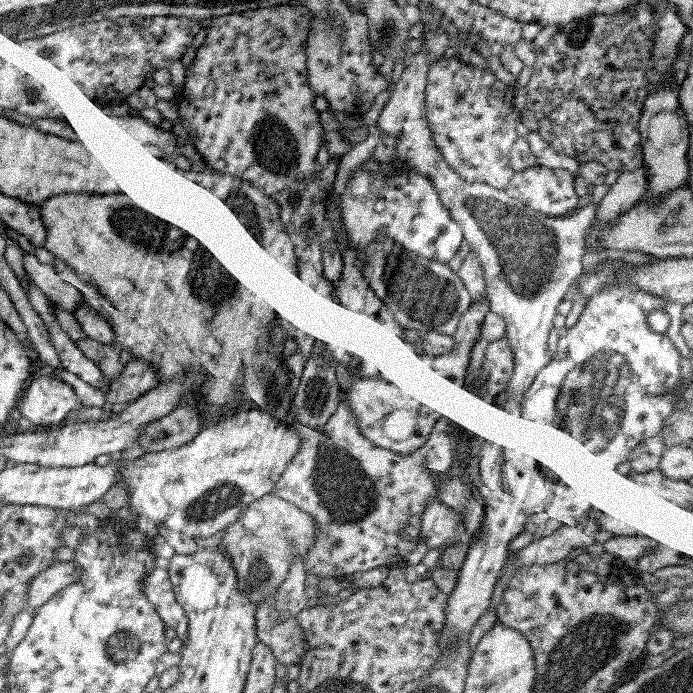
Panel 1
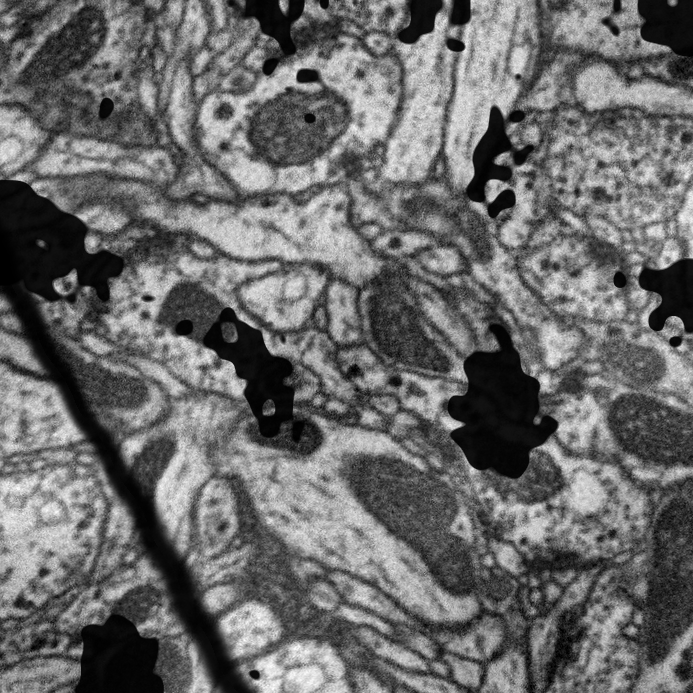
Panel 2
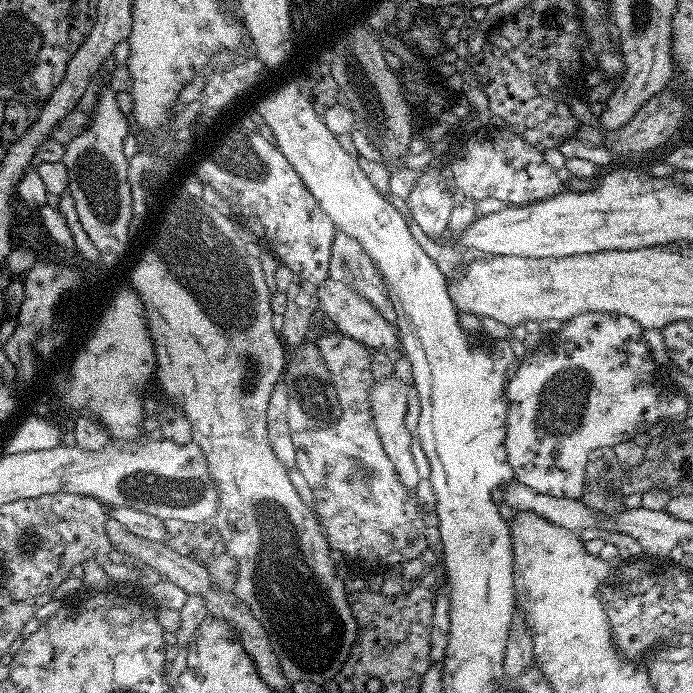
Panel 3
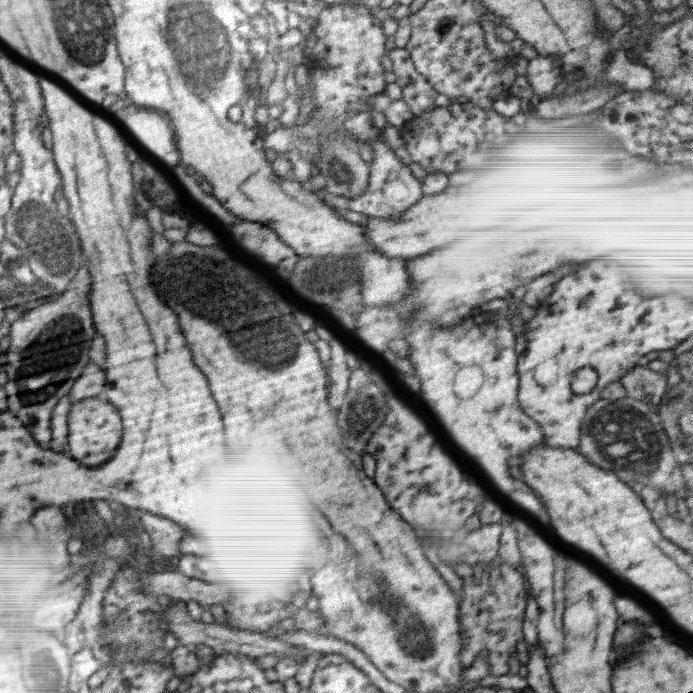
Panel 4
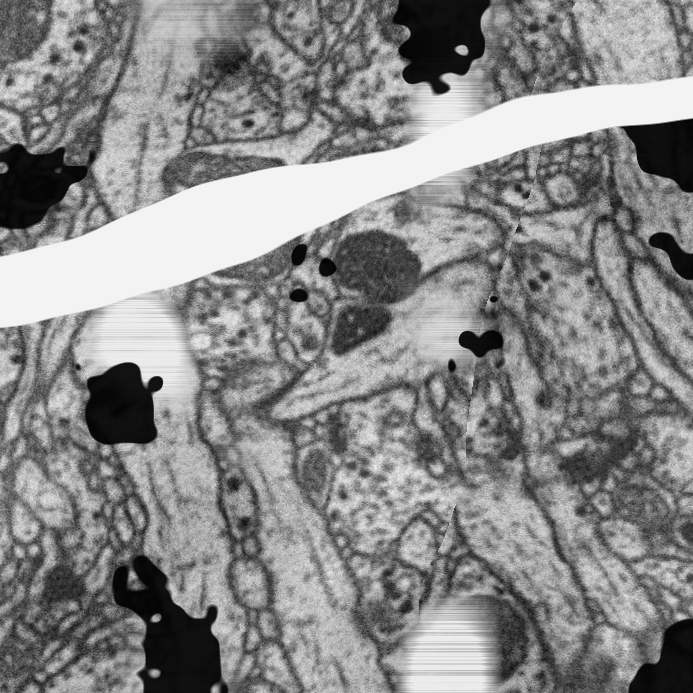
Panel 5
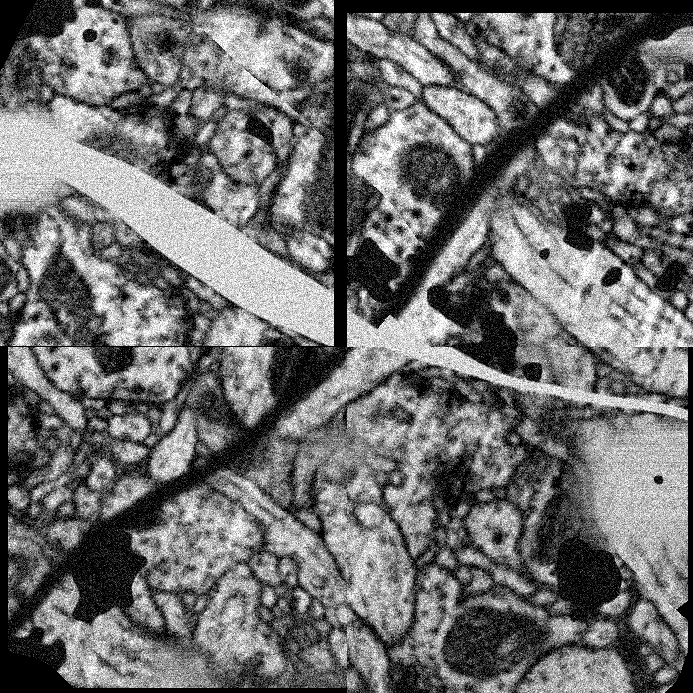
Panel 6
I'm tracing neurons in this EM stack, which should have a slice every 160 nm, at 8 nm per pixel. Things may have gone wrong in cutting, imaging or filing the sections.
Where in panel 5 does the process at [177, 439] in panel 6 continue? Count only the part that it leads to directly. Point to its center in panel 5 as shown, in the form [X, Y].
[565, 231]

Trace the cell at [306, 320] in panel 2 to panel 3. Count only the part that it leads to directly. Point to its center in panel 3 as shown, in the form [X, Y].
[389, 400]

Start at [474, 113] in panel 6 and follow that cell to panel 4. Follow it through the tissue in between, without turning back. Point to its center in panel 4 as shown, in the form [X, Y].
[95, 428]

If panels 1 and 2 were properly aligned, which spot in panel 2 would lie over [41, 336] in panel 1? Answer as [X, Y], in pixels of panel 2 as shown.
[317, 633]

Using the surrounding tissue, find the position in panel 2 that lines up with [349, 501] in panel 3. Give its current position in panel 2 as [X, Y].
[166, 327]

